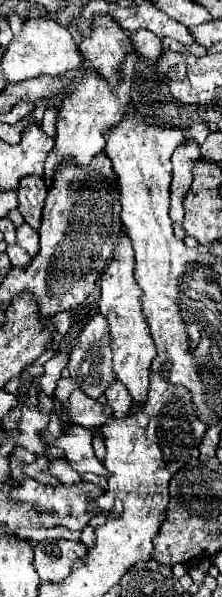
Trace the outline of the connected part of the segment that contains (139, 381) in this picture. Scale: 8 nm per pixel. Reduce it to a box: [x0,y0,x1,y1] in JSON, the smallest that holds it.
[100,232,156,402]

